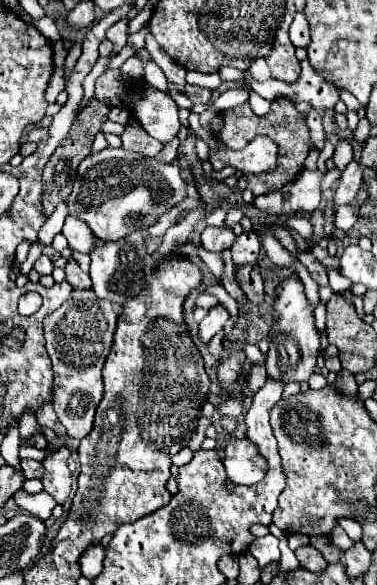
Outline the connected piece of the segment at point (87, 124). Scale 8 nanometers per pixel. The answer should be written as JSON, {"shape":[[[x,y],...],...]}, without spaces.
{"shape":[[[94,97],[94,99],[90,101],[90,105],[88,105],[88,107],[76,117],[76,121],[72,123],[72,131],[68,133],[66,143],[62,143],[62,145],[54,151],[52,159],[46,163],[44,173],[42,173],[42,185],[44,185],[44,189],[42,189],[42,213],[44,213],[44,215],[50,215],[58,203],[62,203],[62,201],[68,199],[68,195],[70,195],[70,191],[72,191],[72,185],[74,185],[74,181],[76,181],[76,167],[78,167],[80,161],[92,151],[94,135],[102,129],[102,123],[108,119],[108,111],[110,111],[110,109],[108,109],[102,101],[98,101],[98,99]]]}

